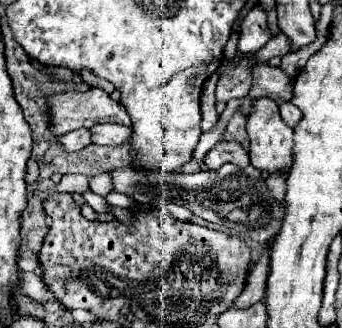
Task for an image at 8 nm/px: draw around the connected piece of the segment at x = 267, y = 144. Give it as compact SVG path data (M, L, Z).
M259 100L253 106L253 112L249 114L247 120L247 134L251 140L251 148L249 148L249 156L251 156L251 164L267 174L275 174L275 172L289 172L291 164L293 164L293 128L289 128L281 114L279 114L279 106L273 100Z

